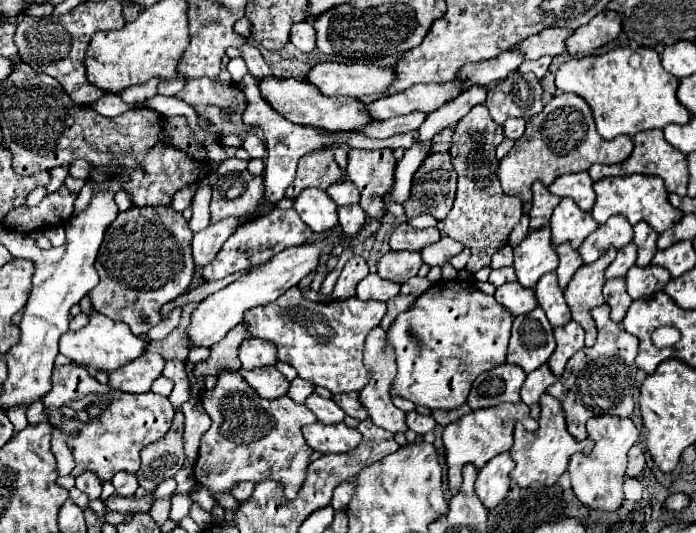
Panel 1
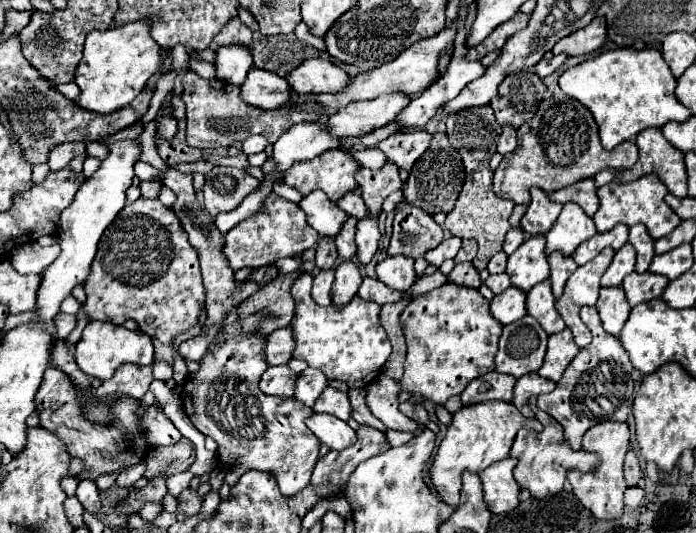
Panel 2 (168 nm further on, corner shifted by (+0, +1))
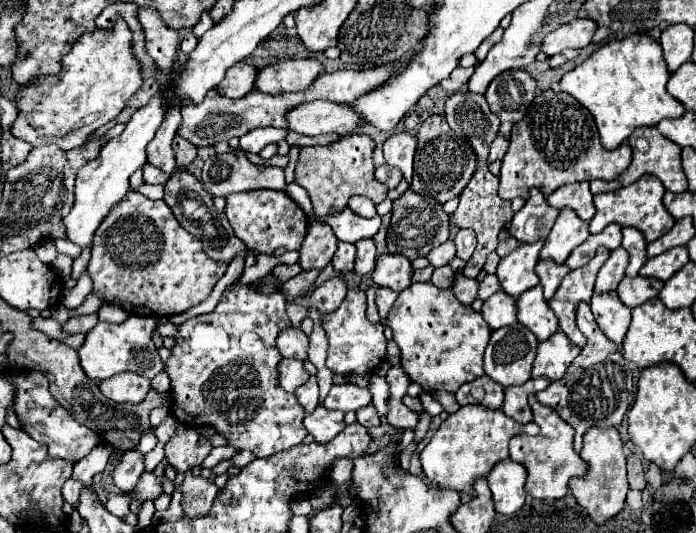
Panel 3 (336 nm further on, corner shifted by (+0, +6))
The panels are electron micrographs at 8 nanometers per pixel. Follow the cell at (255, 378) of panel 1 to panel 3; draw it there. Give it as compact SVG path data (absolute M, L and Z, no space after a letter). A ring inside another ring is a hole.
M284 358L284 360L280 362L278 370L280 370L280 376L278 376L280 388L286 390L286 392L294 392L298 386L306 384L306 380L310 378L310 374L304 370L302 362L298 362L298 360Z

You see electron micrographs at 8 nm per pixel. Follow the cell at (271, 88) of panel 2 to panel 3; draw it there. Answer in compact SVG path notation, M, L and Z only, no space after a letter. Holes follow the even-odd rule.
M238 62L226 70L224 80L216 86L216 90L226 98L242 98L254 90L254 74L258 70L246 62Z

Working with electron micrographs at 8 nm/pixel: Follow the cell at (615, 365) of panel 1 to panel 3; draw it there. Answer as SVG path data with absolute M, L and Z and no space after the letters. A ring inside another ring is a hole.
M586 302L578 304L576 326L586 336L588 344L574 358L574 362L566 370L564 378L552 382L546 390L538 392L536 398L538 398L538 402L552 406L560 414L560 418L576 430L574 450L580 452L582 436L588 428L592 428L592 426L618 428L620 426L624 414L630 408L630 394L632 394L634 382L632 382L632 370L628 368L620 348L600 332L600 328L594 322L594 316L590 312L590 306Z

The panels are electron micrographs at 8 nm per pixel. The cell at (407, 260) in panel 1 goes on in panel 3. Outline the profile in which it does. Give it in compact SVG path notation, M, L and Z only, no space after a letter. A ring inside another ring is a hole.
M384 254L376 258L376 268L372 272L372 282L394 292L402 292L412 284L412 264L404 256Z

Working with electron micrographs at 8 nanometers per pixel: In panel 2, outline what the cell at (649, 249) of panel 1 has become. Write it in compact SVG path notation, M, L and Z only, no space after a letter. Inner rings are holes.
M632 225L628 241L636 249L636 271L644 273L654 257L654 239L648 235L646 225Z

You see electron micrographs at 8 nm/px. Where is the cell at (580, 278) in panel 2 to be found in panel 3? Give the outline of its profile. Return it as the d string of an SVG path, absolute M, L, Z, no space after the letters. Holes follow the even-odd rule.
M600 246L596 256L586 266L576 268L564 276L558 292L550 300L550 308L554 310L554 314L558 318L560 330L580 348L586 344L586 338L582 336L582 332L576 326L576 306L582 300L590 302L596 274L608 256L610 256L610 250Z

